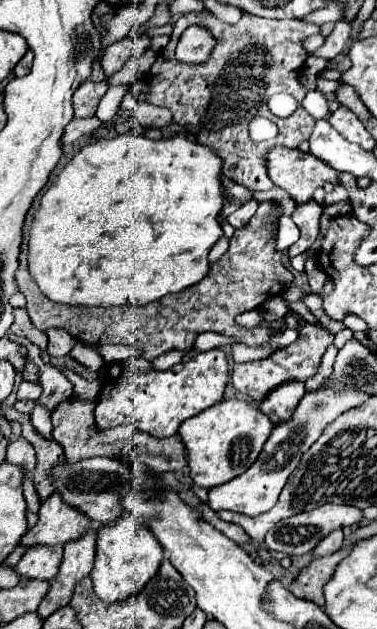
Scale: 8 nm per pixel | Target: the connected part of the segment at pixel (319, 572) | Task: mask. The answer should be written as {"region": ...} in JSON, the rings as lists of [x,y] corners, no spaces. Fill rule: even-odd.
{"region":[[[354,543],[348,545],[348,547],[342,547],[340,551],[332,553],[332,555],[326,555],[326,557],[320,557],[320,559],[314,559],[306,569],[302,569],[302,573],[296,577],[296,581],[290,585],[290,591],[300,597],[300,599],[308,599],[308,601],[314,601],[316,605],[324,605],[324,593],[322,593],[322,587],[332,579],[334,571],[336,571],[336,565],[348,557],[348,553],[352,551]]]}

